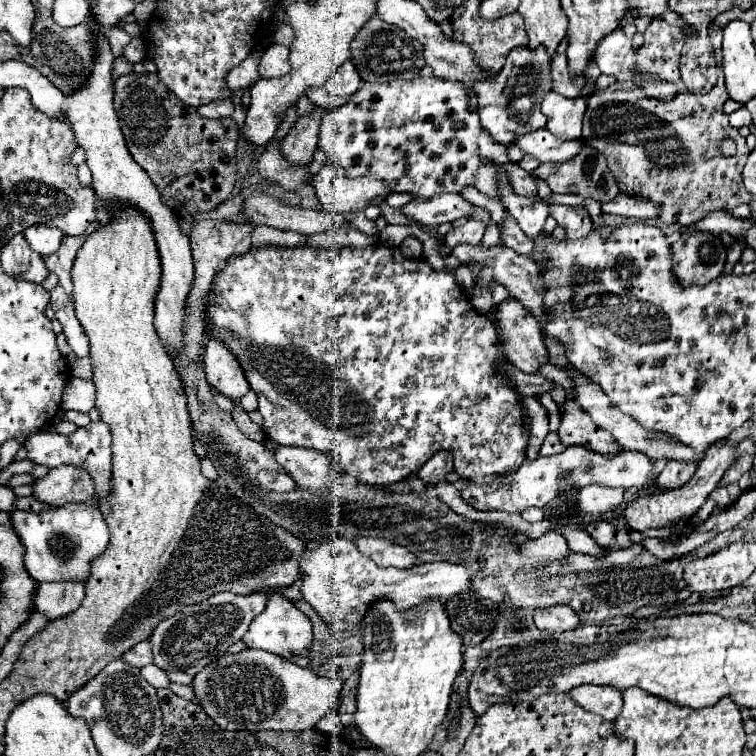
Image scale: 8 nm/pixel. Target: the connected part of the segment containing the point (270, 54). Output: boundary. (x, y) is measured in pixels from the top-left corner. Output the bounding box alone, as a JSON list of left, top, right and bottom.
[258,43,290,79]

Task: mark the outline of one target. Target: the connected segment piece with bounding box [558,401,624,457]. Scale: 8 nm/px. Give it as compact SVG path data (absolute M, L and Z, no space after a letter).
M566 401L562 409L558 435L566 447L580 445L604 457L614 457L616 453L624 451L624 447L608 431L598 427L590 415L586 415L586 411L582 411L582 407L578 407L574 401Z

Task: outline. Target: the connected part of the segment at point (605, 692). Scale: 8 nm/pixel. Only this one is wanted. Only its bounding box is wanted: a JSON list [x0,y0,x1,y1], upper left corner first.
[570,685,622,721]

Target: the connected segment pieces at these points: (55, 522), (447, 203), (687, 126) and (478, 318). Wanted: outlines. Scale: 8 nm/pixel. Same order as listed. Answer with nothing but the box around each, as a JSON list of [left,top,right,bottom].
[[12,503,108,581],[402,195,474,225],[582,77,752,225],[204,243,530,487]]

